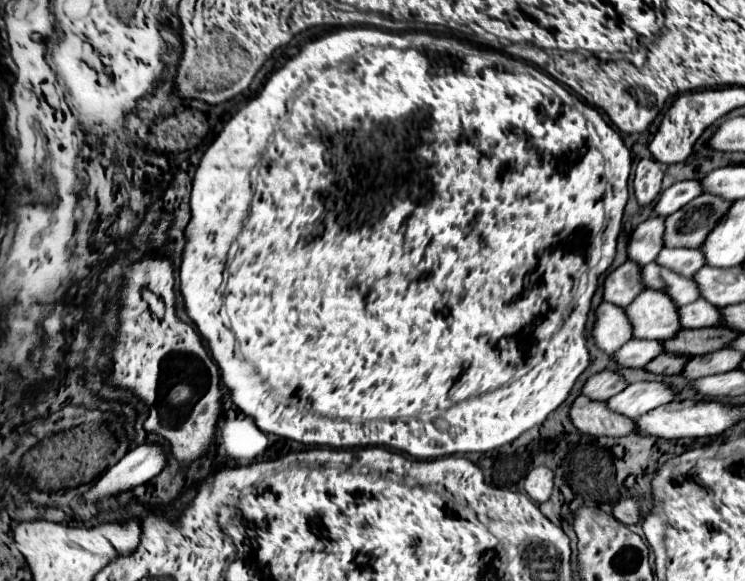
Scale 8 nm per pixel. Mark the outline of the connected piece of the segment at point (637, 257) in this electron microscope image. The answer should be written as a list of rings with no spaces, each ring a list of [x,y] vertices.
[[[649,218],[641,222],[629,236],[627,242],[627,260],[645,266],[655,260],[663,248],[663,222],[665,218]]]

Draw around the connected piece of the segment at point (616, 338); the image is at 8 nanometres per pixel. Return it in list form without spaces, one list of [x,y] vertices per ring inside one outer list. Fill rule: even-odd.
[[[601,302],[595,310],[595,324],[591,330],[591,338],[595,346],[607,354],[619,350],[625,342],[631,340],[631,328],[623,308],[615,304]]]

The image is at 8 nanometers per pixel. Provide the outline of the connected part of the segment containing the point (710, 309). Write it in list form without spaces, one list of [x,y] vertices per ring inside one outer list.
[[[705,300],[691,302],[689,306],[681,306],[679,310],[681,316],[681,328],[705,328],[705,326],[717,326],[721,320],[719,308],[711,306]]]

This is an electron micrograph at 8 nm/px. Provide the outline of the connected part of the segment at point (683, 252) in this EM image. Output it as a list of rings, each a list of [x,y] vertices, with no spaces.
[[[667,248],[657,256],[657,264],[689,278],[689,274],[695,274],[701,266],[705,266],[705,260],[699,248]]]

